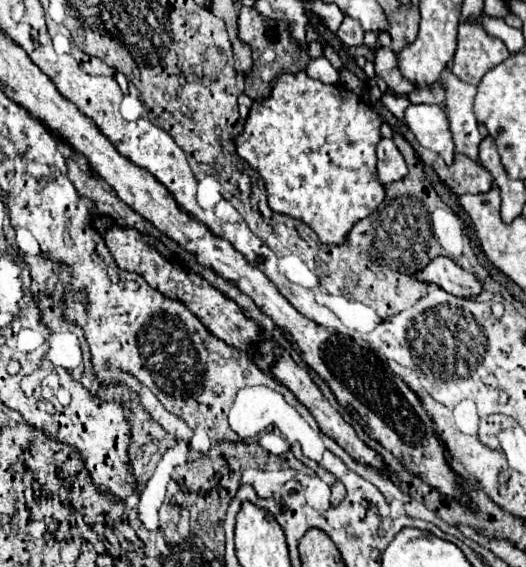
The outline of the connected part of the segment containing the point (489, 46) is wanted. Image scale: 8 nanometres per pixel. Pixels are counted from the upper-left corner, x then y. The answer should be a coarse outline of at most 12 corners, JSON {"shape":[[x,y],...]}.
{"shape":[[468,21],[458,29],[452,71],[478,85],[510,57],[506,45]]}

